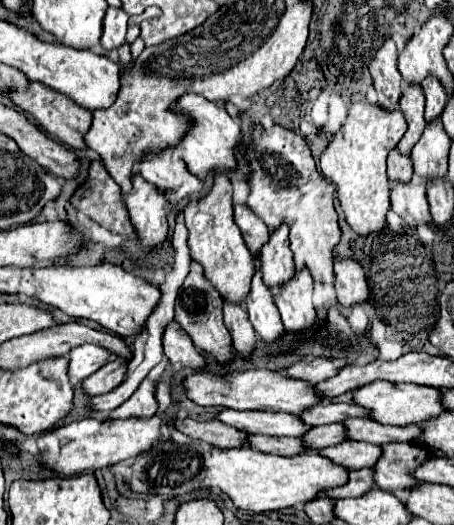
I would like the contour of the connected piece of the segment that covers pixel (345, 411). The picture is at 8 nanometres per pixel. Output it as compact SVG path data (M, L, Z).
M318 402L312 408L306 408L300 418L308 426L318 426L318 424L332 424L332 422L342 422L346 418L354 416L366 416L360 406L356 404L336 404L336 402Z

